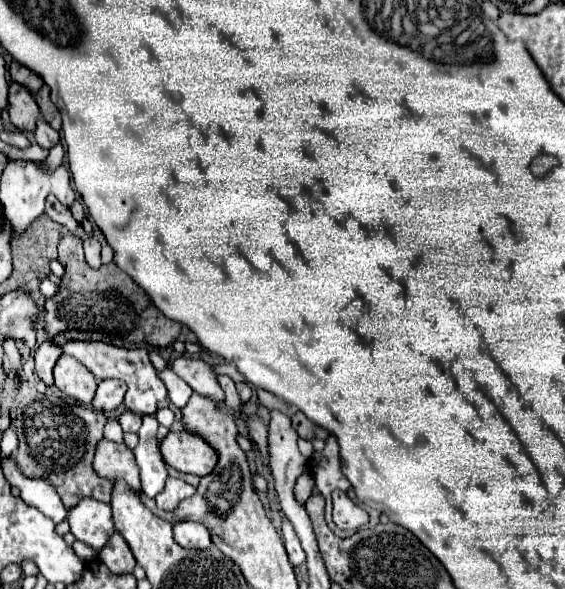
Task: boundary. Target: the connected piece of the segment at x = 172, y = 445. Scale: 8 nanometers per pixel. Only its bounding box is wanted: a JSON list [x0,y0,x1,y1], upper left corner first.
[162,431,216,477]

